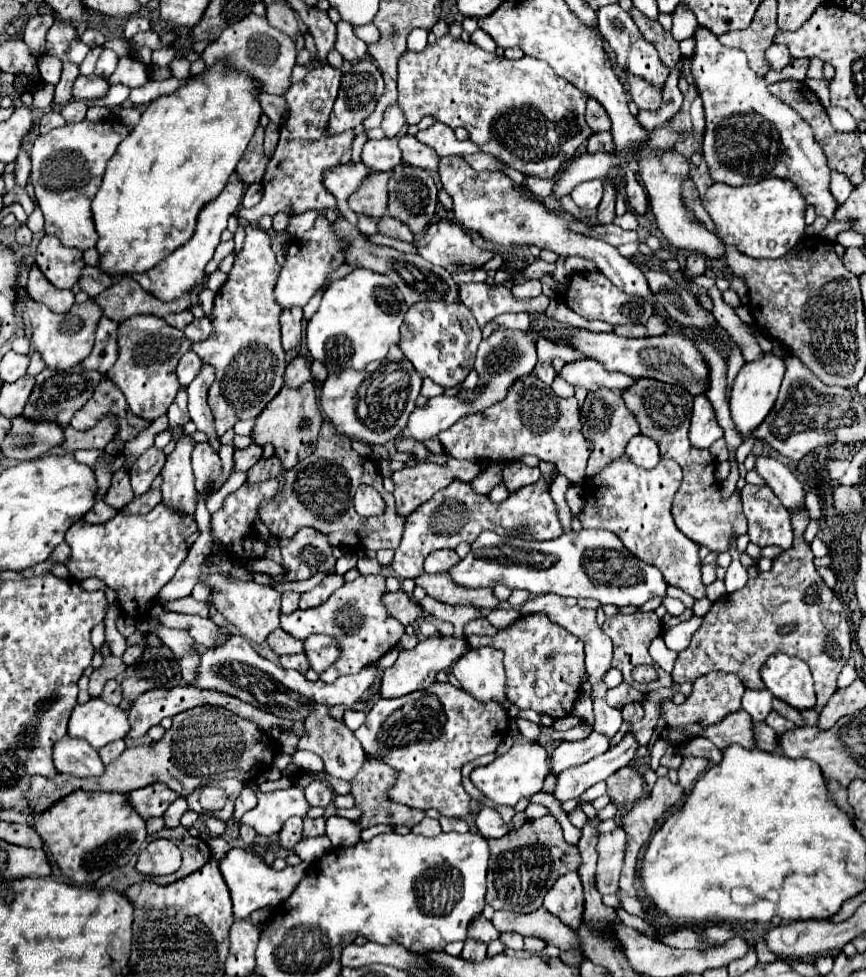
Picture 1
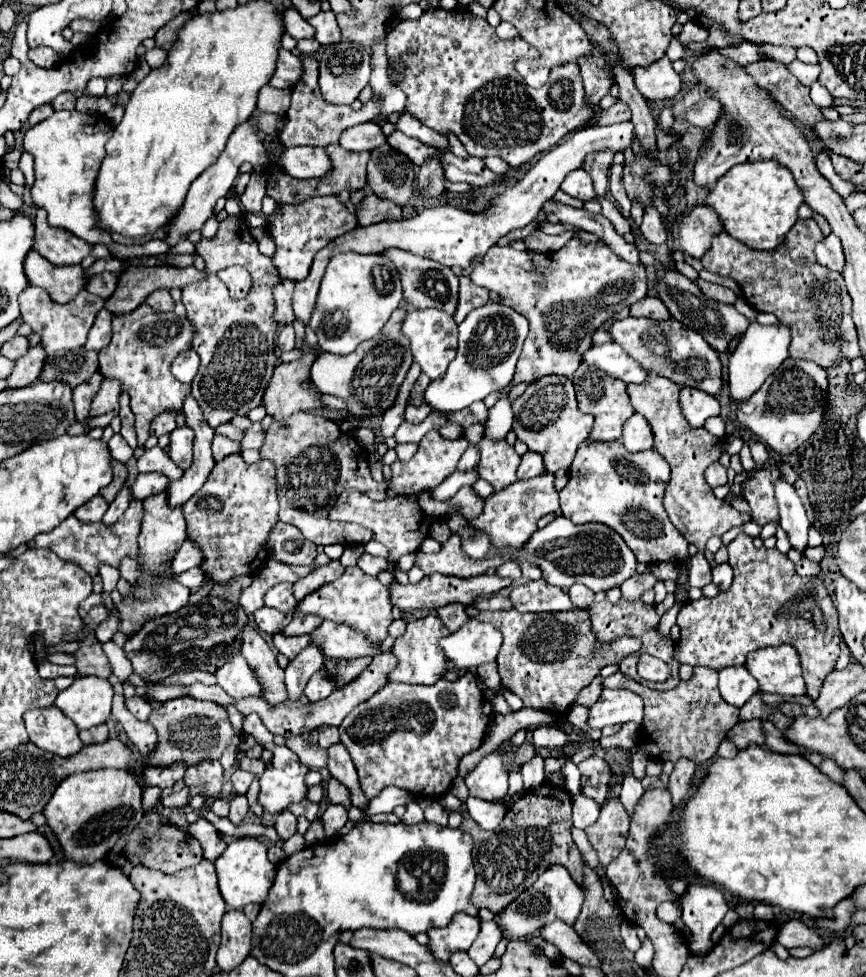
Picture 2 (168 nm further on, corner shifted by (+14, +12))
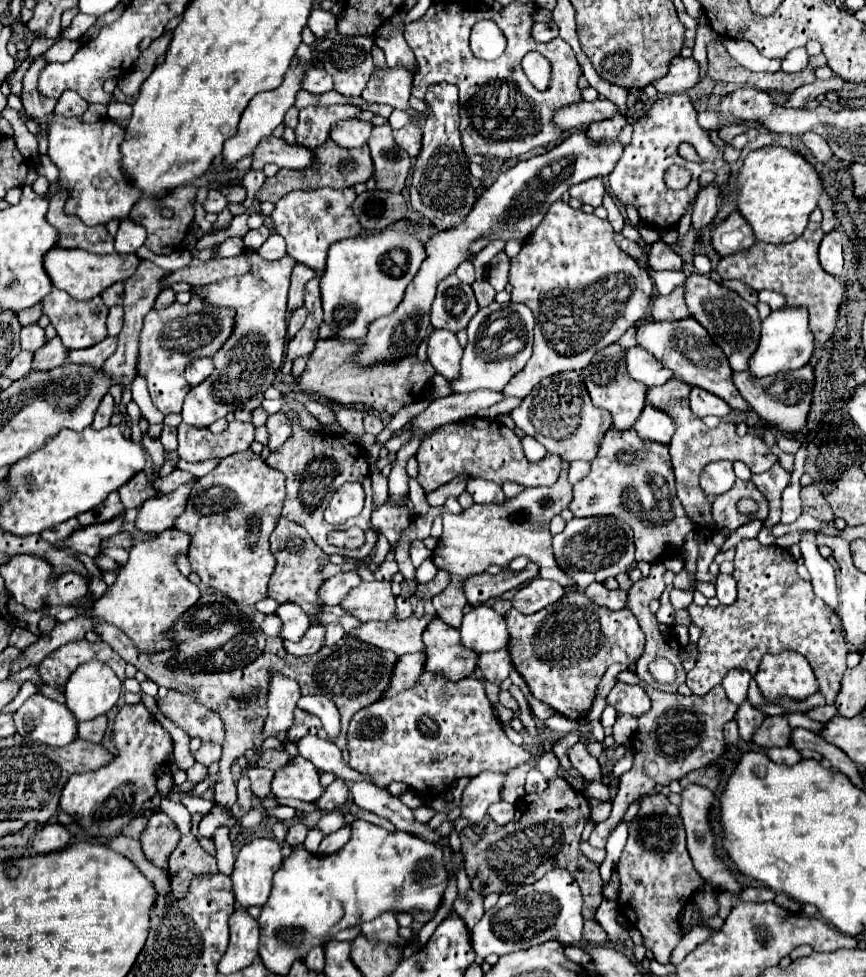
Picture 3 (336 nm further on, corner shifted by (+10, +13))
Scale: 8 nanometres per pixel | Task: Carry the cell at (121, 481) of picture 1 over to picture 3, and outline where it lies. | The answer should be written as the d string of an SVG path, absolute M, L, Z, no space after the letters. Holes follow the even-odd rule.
M140 472L136 474L128 484L124 484L120 490L118 490L120 498L122 498L122 504L124 508L142 508L142 504L150 498L156 498L160 496L156 492L156 488L152 486L152 482L148 480L146 472Z

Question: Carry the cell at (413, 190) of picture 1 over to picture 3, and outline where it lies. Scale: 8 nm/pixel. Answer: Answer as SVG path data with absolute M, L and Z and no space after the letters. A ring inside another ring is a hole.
M390 124L374 126L368 146L374 160L376 186L386 192L402 192L410 170L410 158L402 148L396 148Z

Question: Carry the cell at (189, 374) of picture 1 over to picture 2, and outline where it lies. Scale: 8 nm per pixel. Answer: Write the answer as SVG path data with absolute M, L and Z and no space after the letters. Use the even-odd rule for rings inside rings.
M188 349L188 351L180 353L180 357L176 357L176 361L172 361L172 375L180 383L190 383L198 371L198 365L200 365L200 357L196 355L196 351Z

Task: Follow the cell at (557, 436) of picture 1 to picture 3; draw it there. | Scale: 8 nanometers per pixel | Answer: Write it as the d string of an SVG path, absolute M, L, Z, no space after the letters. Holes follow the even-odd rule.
M560 372L544 378L518 406L518 428L536 438L550 454L558 454L562 460L592 460L600 448L604 432L612 428L612 416L608 410L600 410L592 404L584 382L578 372Z

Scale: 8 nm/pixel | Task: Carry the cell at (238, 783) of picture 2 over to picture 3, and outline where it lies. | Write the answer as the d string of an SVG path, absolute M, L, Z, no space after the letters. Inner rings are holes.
M250 768L248 770L248 778L252 780L252 792L258 798L272 798L272 790L270 790L272 776L274 776L274 770L268 770L268 768Z

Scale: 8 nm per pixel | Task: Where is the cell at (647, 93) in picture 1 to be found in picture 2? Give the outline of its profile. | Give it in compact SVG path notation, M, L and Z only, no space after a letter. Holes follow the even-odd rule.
M662 57L648 67L634 67L632 77L636 81L636 89L640 89L640 93L648 101L672 99L682 89L682 79L672 69L668 57Z

